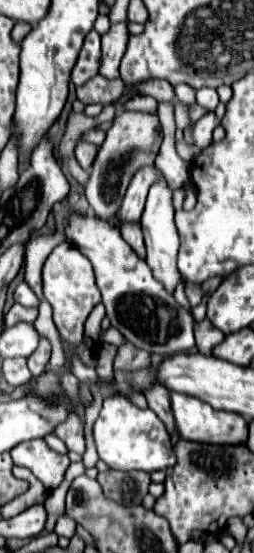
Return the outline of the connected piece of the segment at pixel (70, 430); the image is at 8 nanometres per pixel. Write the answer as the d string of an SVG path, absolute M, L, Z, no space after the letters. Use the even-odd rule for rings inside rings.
M74 412L54 428L54 434L66 444L68 450L84 454L84 448L86 448L84 430L82 430L82 422L78 420L78 416Z

